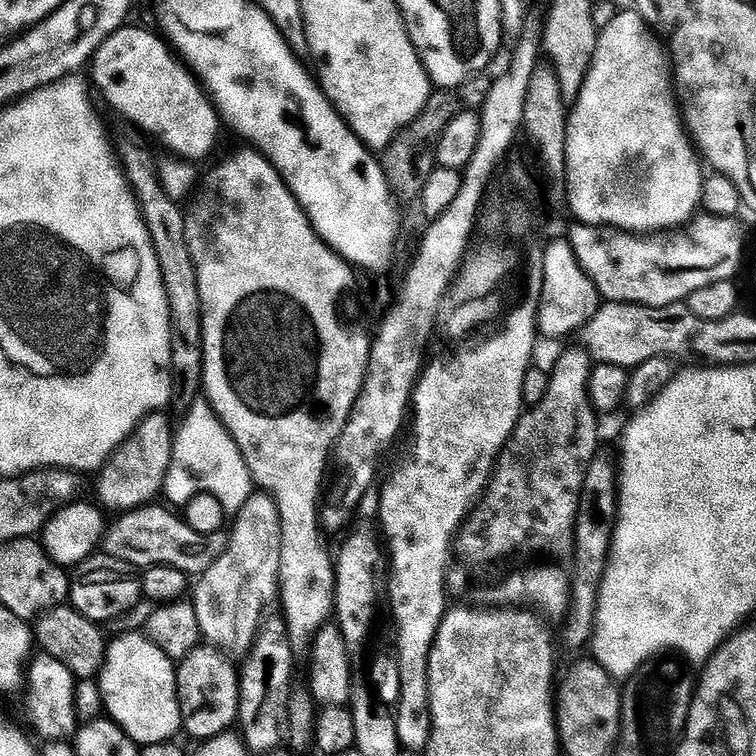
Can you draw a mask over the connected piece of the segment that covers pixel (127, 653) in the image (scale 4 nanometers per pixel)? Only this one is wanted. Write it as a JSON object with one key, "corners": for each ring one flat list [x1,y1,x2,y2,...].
{"corners":[[137,632,120,634,108,646,108,659,104,661,104,670,98,677,100,692,104,696,107,715,127,734,137,746,145,744,167,744,172,736,182,728,180,714,180,696,176,692,177,665,147,635]]}

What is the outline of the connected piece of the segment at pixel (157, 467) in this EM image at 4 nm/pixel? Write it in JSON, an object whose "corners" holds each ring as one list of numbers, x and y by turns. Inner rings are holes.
{"corners":[[163,411,156,412,152,428,143,428,141,424,135,428,132,435,112,453,108,463,103,465,104,481,100,484,99,503,105,509,135,510,153,503,156,495,161,495,168,468,172,465,174,443,174,428,164,428,164,420,160,420,163,414]]}

